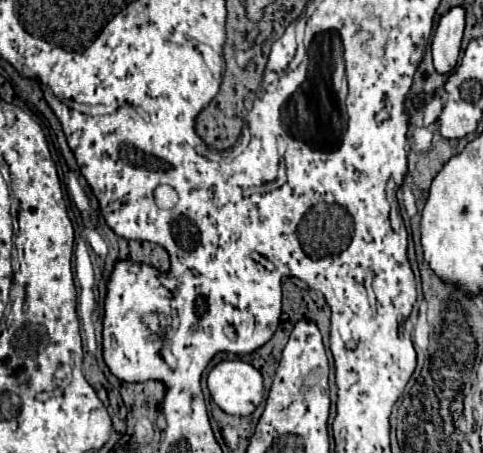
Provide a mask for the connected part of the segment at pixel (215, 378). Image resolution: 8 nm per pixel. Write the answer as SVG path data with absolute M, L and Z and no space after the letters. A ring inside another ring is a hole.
M224 360L208 374L212 400L232 416L250 416L264 398L262 374L248 362Z

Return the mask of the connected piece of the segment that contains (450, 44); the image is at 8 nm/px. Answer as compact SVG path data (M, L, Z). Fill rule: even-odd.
M456 6L442 16L432 40L432 58L438 74L450 74L454 70L460 56L462 30L464 30L464 10Z

